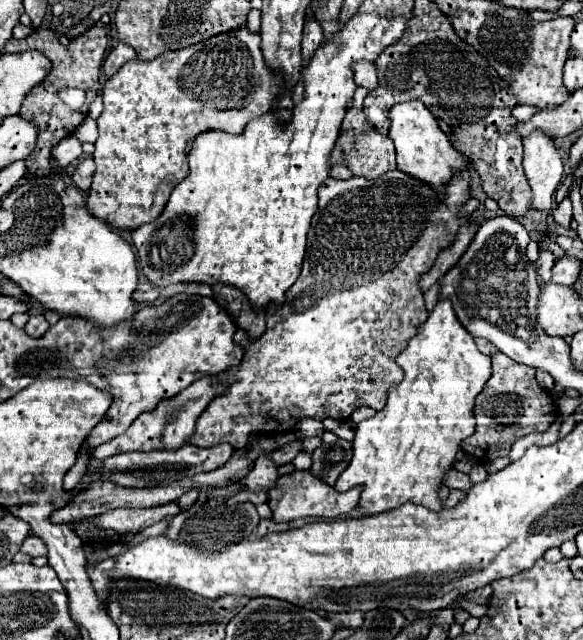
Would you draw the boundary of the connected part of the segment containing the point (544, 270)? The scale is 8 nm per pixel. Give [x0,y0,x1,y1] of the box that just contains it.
[536,250,556,284]

